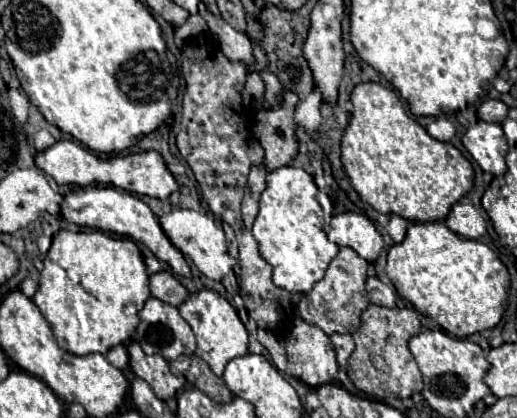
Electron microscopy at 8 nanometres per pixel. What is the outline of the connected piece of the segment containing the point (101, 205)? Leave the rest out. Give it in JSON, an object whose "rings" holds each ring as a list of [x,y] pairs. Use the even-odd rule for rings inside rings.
{"rings":[[[102,186],[78,188],[62,198],[60,216],[76,226],[112,232],[112,234],[126,236],[134,242],[140,242],[150,252],[154,252],[156,258],[168,262],[176,274],[190,276],[190,268],[188,268],[184,256],[180,254],[180,250],[176,250],[176,246],[172,246],[172,242],[168,242],[168,238],[164,238],[164,230],[160,230],[160,224],[156,222],[156,216],[152,214],[150,206],[144,204],[138,196],[132,196],[128,192],[118,192],[116,188],[102,188]]]}

